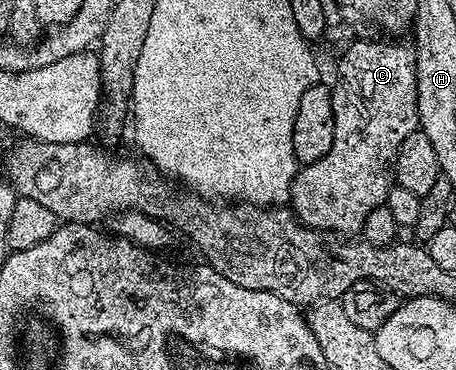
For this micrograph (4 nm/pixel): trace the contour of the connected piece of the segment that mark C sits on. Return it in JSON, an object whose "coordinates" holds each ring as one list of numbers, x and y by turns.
{"coordinates":[[356,38,354,40,355,43,351,43,347,47,347,52,344,53,343,56,339,59,339,76,336,77,335,83,333,82,333,86,331,87,331,95,332,95,332,111,333,111,333,125,335,128,333,129,333,137,335,140,333,141,332,148,329,149,329,153,325,154,321,157,320,160,313,161,312,164,307,166,300,166,298,170,295,172,295,180,293,181,293,185,291,186,291,202,289,204,292,211,295,212,295,216,299,218,299,222,304,223,307,227,311,227,314,231,330,231,340,237,351,237,354,233,362,232,363,226,365,225,365,219,369,217,371,213,373,213,373,209,377,209,378,207,384,206,387,201,387,194,391,192,391,188,393,186,393,172,395,169,395,158,397,157,397,153,401,149,401,141,405,137,409,137,409,133,413,133,419,127,419,114,417,113,417,73,415,72,415,48,414,46,408,45,407,47,403,43,403,41,384,41,383,39,360,39]]}

